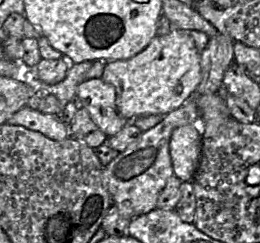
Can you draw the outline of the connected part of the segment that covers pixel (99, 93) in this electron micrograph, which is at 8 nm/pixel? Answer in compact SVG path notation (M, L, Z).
M92 78L81 82L73 101L78 109L87 109L93 122L107 137L115 135L127 125L127 119L118 114L114 86L102 78Z

